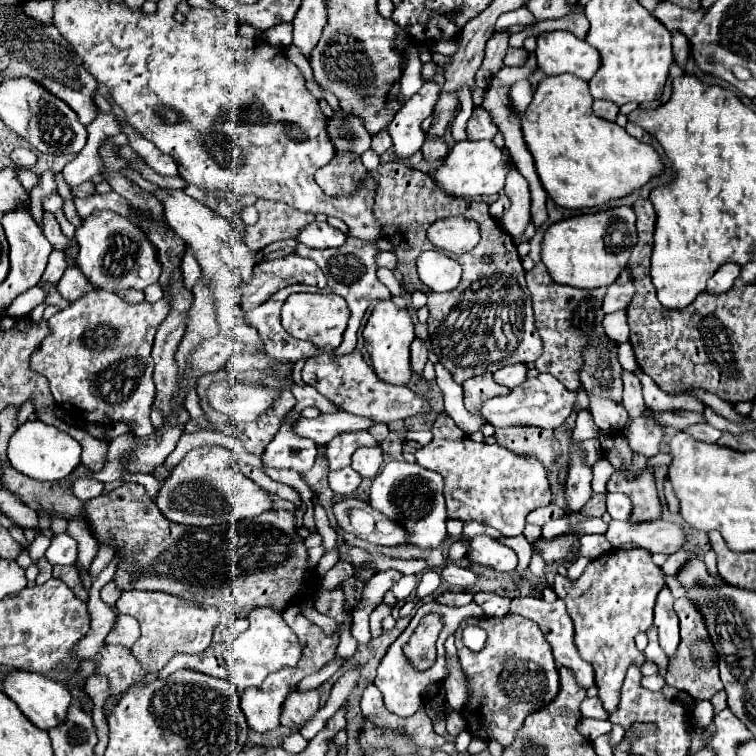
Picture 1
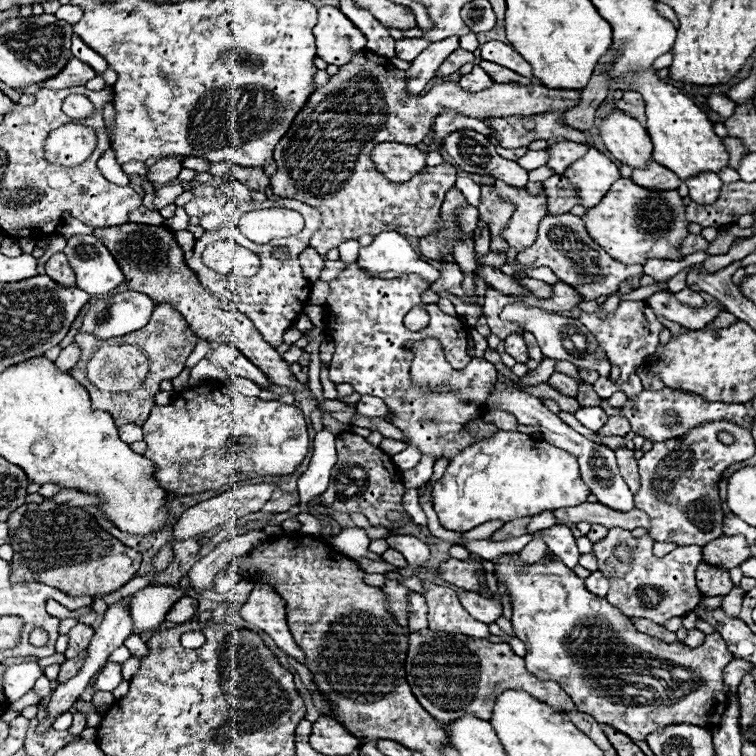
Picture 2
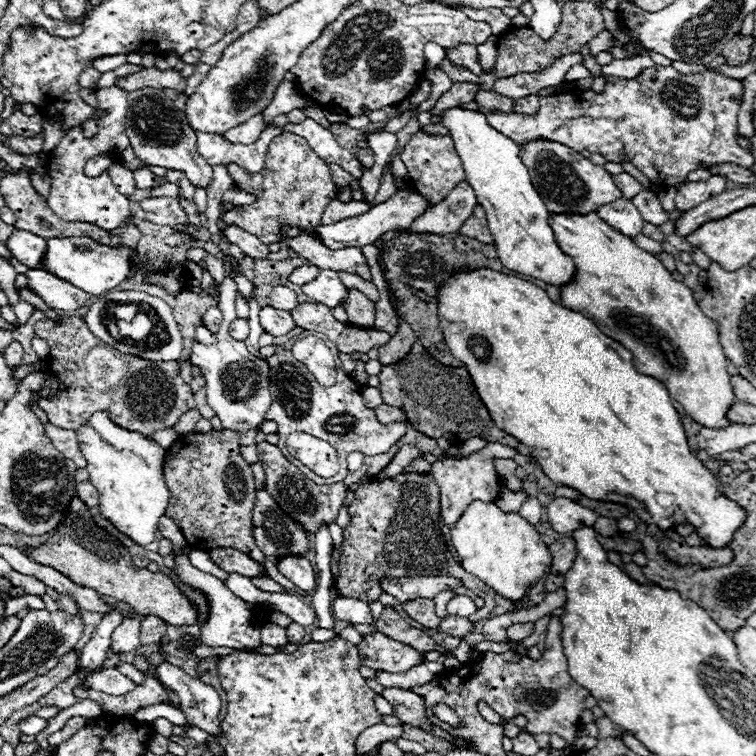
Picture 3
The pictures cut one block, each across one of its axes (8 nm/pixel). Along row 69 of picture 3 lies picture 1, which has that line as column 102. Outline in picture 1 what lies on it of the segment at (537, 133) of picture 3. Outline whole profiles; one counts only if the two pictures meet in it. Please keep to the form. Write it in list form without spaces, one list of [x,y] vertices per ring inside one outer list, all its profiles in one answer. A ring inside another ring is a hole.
[[[104,644],[104,648],[94,660],[100,664],[98,674],[110,676],[110,686],[112,686],[110,696],[128,690],[134,682],[138,682],[146,674],[138,664],[138,660],[132,656],[132,652],[122,646]]]

